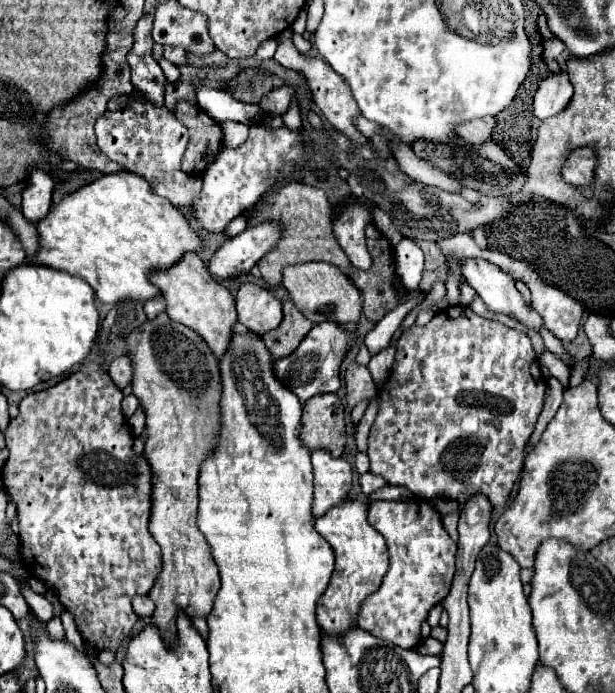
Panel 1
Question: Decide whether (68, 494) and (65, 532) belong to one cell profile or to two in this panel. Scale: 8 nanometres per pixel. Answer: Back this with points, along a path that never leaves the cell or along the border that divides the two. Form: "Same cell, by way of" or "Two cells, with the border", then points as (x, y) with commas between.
Same cell, by way of (60, 523), (67, 531)

